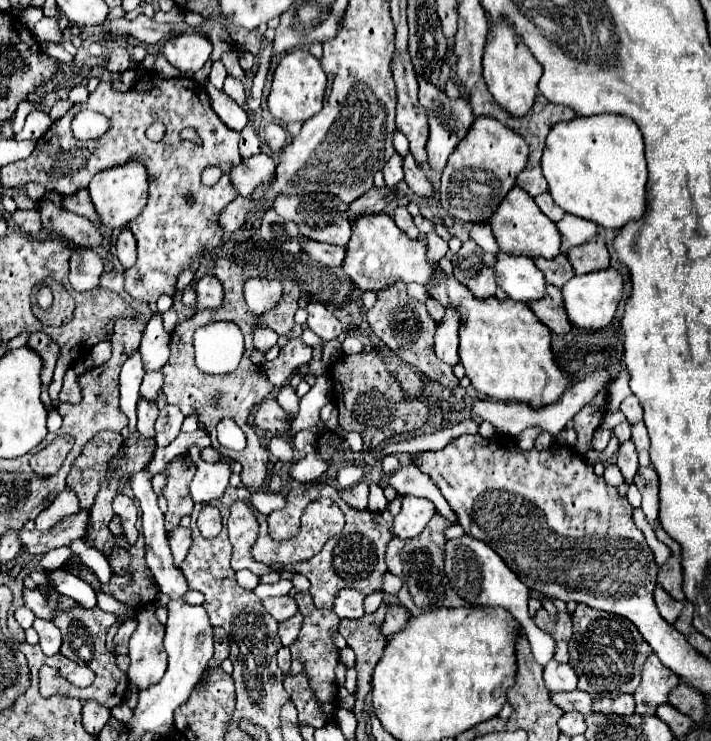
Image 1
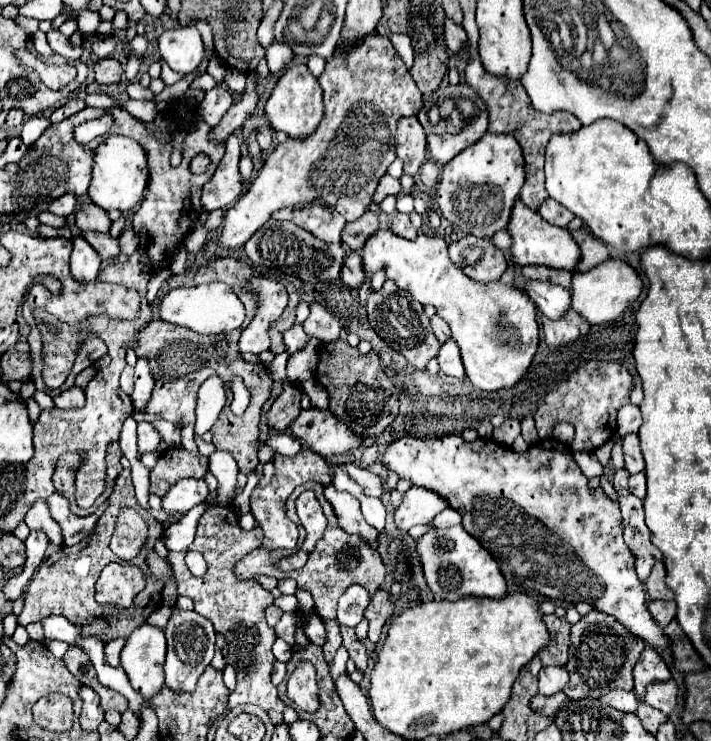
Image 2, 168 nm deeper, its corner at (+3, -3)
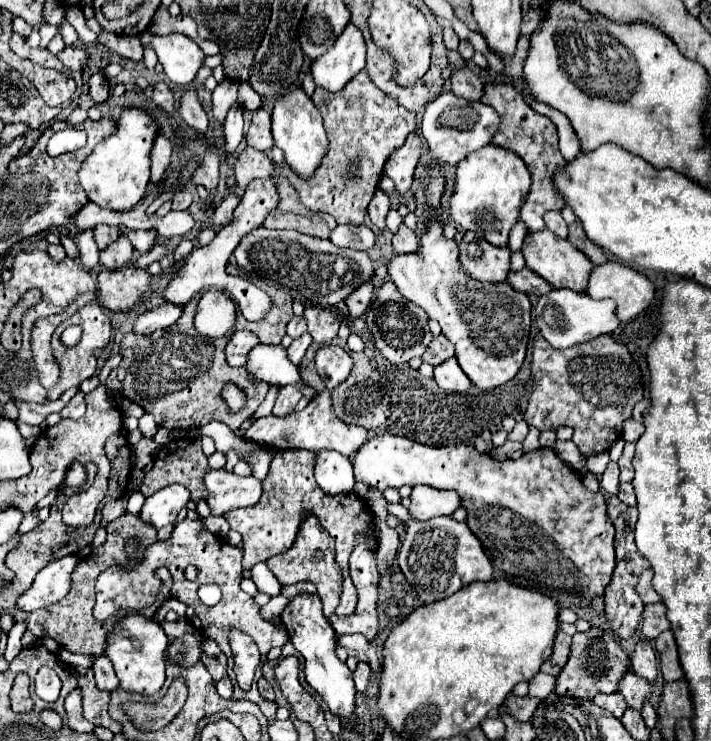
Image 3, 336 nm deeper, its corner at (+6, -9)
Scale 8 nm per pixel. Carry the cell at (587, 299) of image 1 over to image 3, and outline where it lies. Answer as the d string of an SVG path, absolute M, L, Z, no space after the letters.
M604 262L602 266L596 266L588 282L588 296L598 300L616 300L620 322L644 312L654 300L654 294L656 288L644 274L618 262Z

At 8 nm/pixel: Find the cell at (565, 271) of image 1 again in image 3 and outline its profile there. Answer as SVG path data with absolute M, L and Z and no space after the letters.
M524 266L522 270L514 272L510 270L508 274L508 282L512 284L512 288L516 288L518 292L524 292L524 294L536 294L536 296L542 296L542 294L548 294L552 290L552 286L548 286L548 282L538 276L536 272L532 272L528 266Z

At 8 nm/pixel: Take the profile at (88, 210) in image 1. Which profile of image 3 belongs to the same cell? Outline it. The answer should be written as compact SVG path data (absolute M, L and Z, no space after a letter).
M98 224L94 228L94 238L96 238L96 244L100 250L106 250L122 232L116 228L116 226L106 226L106 224Z

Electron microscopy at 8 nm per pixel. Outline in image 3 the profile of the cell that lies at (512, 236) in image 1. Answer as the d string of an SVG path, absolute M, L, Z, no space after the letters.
M548 230L532 232L526 236L522 252L526 258L526 266L530 270L534 270L536 274L540 274L552 288L570 288L570 290L582 292L582 294L586 292L588 276L590 276L594 264L578 248L572 248L572 244L568 240L552 236L552 232L548 232Z

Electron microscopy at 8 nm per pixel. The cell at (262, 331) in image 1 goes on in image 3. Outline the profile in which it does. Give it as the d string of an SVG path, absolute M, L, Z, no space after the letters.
M236 330L236 332L230 336L224 352L226 352L226 354L244 354L244 356L246 356L258 342L260 342L260 340L258 340L256 334L248 332L248 330Z

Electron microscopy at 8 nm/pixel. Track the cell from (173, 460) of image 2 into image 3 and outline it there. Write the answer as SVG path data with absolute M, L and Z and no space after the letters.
M178 438L178 440L172 440L172 442L168 442L166 446L162 446L158 450L154 466L152 466L152 470L146 472L140 490L142 490L144 496L152 496L154 492L178 482L178 484L182 484L190 490L191 501L197 503L198 500L206 500L206 496L208 496L204 484L204 476L208 472L210 472L210 466L208 466L206 454L202 452L200 438Z

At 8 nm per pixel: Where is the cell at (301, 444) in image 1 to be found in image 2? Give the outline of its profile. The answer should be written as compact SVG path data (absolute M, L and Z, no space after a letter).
M291 432L273 434L273 436L271 436L271 438L267 438L265 442L261 442L259 446L263 446L263 444L269 444L269 446L273 446L273 448L275 448L279 454L289 454L289 456L299 454L299 450L303 448L301 440L299 440L297 436L293 436Z

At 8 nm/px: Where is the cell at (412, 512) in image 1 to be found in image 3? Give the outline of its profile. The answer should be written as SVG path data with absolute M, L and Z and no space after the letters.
M414 486L412 504L408 508L414 520L430 520L432 516L454 514L460 508L460 496L454 490L438 490L432 486Z

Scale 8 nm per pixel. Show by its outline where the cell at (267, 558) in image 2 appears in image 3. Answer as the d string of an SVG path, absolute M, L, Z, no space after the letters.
M306 514L294 546L284 554L268 558L266 564L272 570L272 574L278 578L280 584L294 584L300 580L314 582L318 588L318 596L322 600L322 606L324 606L324 616L328 618L330 614L334 614L338 600L340 600L340 594L342 594L342 576L340 576L340 568L334 560L332 538L328 536L328 532L324 532L324 528L316 520L316 516Z

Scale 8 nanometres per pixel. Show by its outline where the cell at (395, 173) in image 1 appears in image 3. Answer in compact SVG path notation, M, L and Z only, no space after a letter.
M380 188L374 192L374 198L368 206L368 216L378 230L386 230L386 214L390 210L390 198Z

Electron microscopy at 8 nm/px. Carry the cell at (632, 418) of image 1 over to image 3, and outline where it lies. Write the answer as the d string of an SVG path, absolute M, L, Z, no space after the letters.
M626 420L626 422L624 422L622 438L624 438L626 442L638 442L642 434L644 434L644 424L642 424L642 422L636 422L636 420Z

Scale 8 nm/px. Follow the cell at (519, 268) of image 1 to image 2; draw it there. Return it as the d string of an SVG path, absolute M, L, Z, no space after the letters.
M531 280L527 288L527 296L547 318L561 318L571 306L571 292L551 282Z

